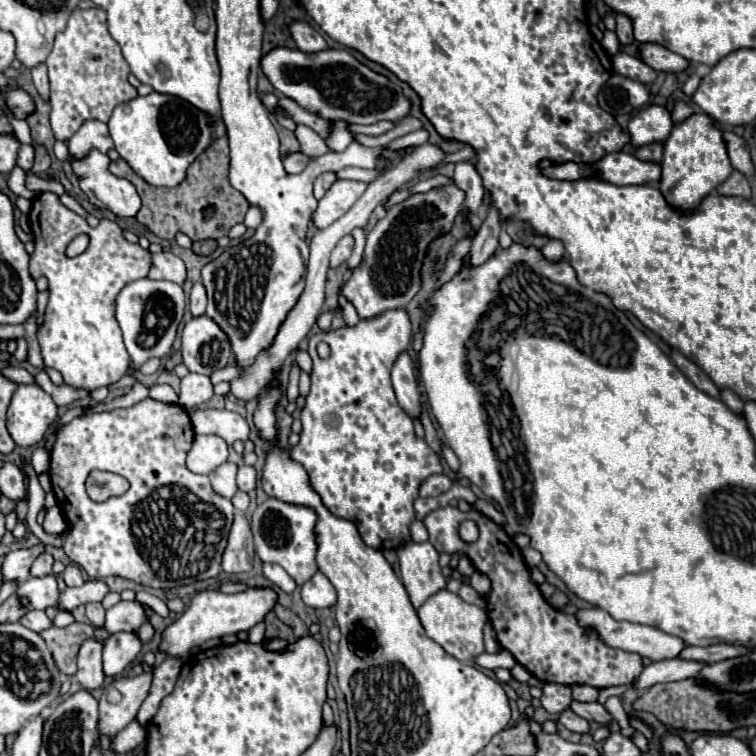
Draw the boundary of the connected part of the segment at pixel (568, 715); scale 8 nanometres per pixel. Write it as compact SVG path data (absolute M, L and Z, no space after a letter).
M566 708L566 710L560 714L560 722L562 722L568 730L572 730L572 732L579 734L590 732L589 723L585 719L578 716L578 714L574 714L570 708Z

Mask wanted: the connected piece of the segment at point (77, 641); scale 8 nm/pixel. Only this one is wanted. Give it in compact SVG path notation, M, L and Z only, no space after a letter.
M74 622L66 628L52 626L50 630L42 632L42 638L46 638L54 654L54 660L58 662L58 668L64 674L76 672L76 656L78 656L80 644L92 636L94 636L92 624L80 624L80 622Z

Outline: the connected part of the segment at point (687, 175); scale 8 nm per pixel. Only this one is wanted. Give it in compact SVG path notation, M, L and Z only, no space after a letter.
M698 112L690 116L686 122L676 124L670 138L664 142L664 158L660 168L662 176L658 186L666 202L674 210L694 210L702 202L702 198L716 190L716 186L730 176L732 164L728 160L722 134L714 126L712 118Z

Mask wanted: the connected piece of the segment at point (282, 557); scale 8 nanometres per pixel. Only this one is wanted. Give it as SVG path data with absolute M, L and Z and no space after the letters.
M278 498L264 500L256 512L252 514L252 534L254 534L254 546L256 554L262 562L274 562L280 564L298 586L308 582L316 572L316 532L314 526L318 522L318 514L310 506L300 504L288 504Z

